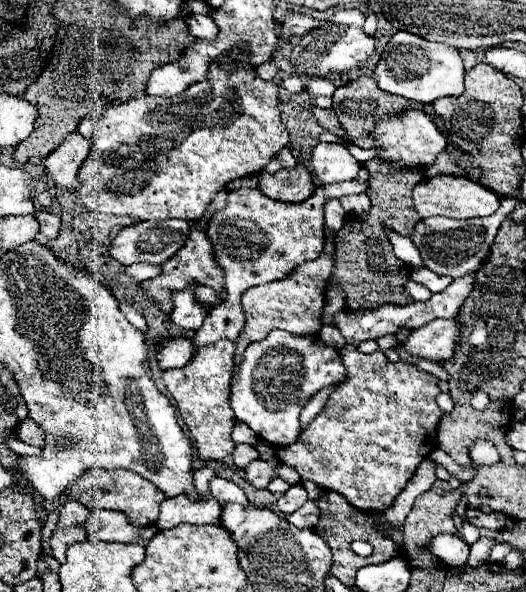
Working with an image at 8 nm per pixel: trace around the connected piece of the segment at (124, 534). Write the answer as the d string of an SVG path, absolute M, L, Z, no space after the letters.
M92 510L90 518L86 520L86 534L88 540L108 540L108 542L138 542L140 530L144 526L134 526L128 522L124 512L114 510Z

